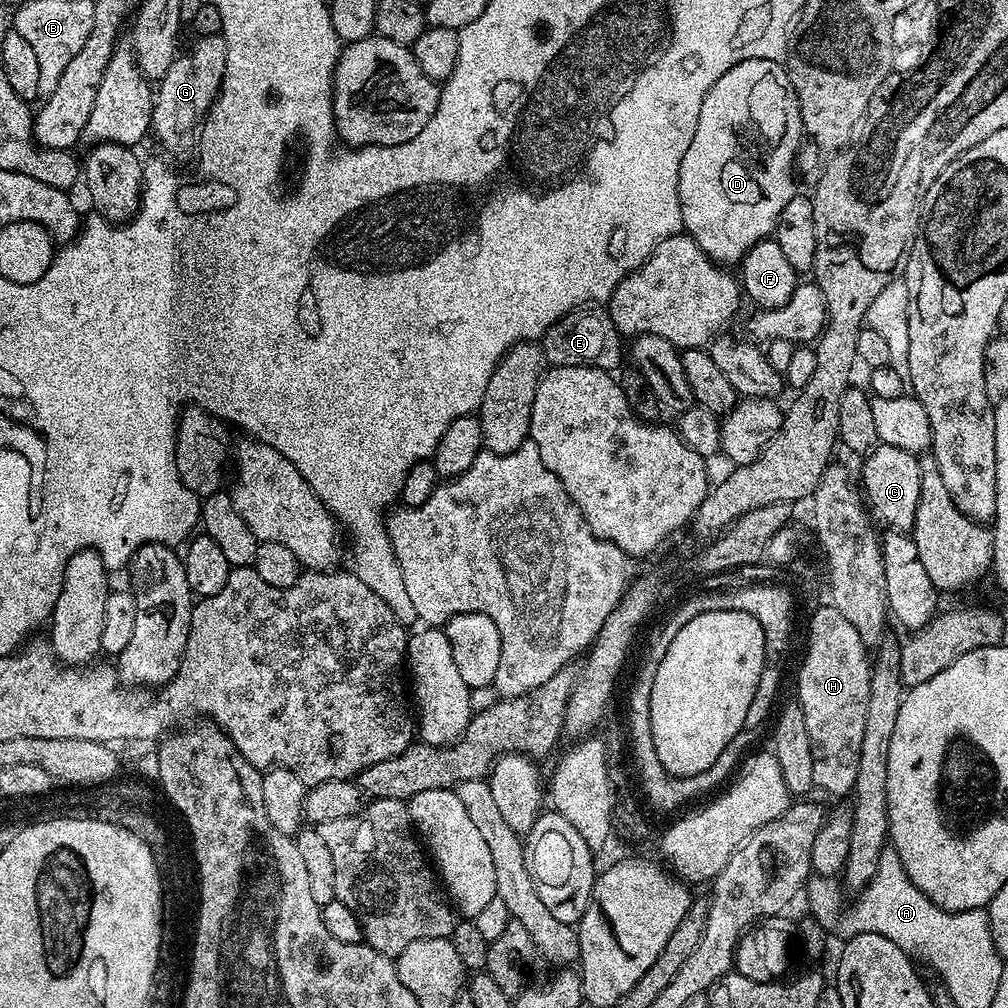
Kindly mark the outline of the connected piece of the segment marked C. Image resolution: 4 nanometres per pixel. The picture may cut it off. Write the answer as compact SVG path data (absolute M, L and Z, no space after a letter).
M877 443L863 460L864 469L861 470L860 476L858 472L858 480L862 485L862 496L867 507L874 513L875 519L888 524L884 526L891 531L911 533L914 514L918 514L918 490L922 490L920 456L915 452L898 450L898 446Z

